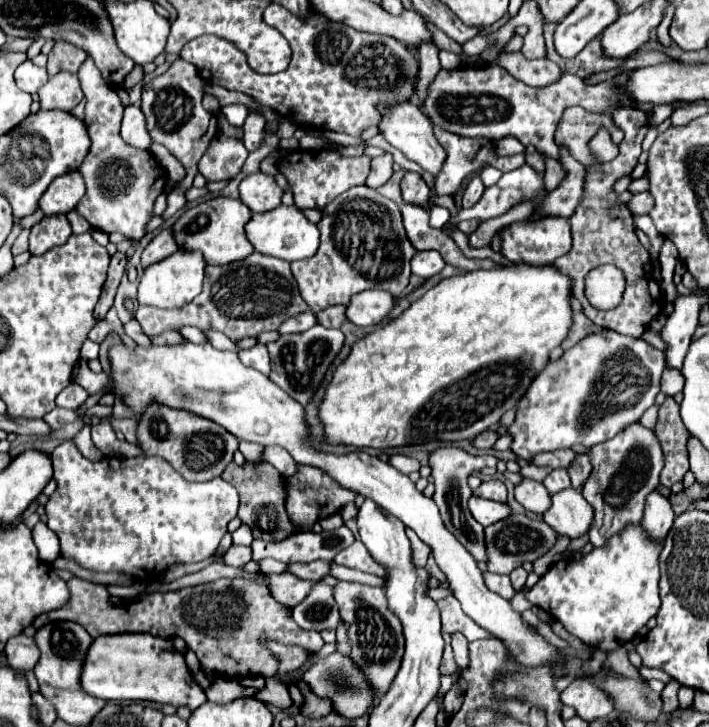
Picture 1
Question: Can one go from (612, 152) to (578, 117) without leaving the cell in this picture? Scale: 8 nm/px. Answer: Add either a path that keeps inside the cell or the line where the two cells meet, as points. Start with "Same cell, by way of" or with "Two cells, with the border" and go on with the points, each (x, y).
Two cells, with the border (598, 162), (591, 155), (589, 141), (597, 134), (601, 127), (605, 127), (610, 133), (614, 144), (619, 145)

